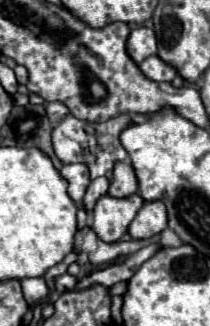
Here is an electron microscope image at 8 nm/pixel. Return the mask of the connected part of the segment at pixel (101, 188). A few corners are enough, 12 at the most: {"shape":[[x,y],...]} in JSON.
{"shape":[[104,176],[92,180],[82,200],[84,210],[92,212],[96,200],[108,194]]}

